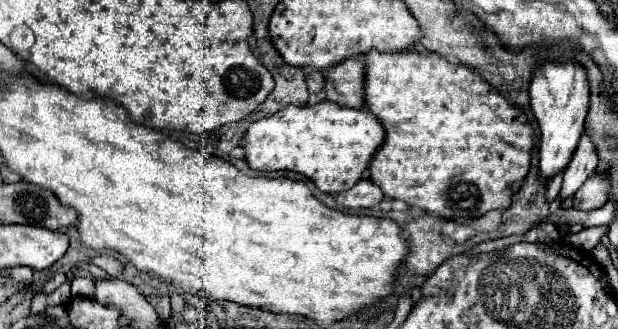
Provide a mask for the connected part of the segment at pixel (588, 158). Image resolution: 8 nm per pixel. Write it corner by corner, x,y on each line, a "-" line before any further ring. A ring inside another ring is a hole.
584,133
572,155
572,161
566,167
564,183
562,183
562,191
560,191
562,199
574,195
578,191
578,187
596,171
596,165
598,165
596,145
592,143
590,135

